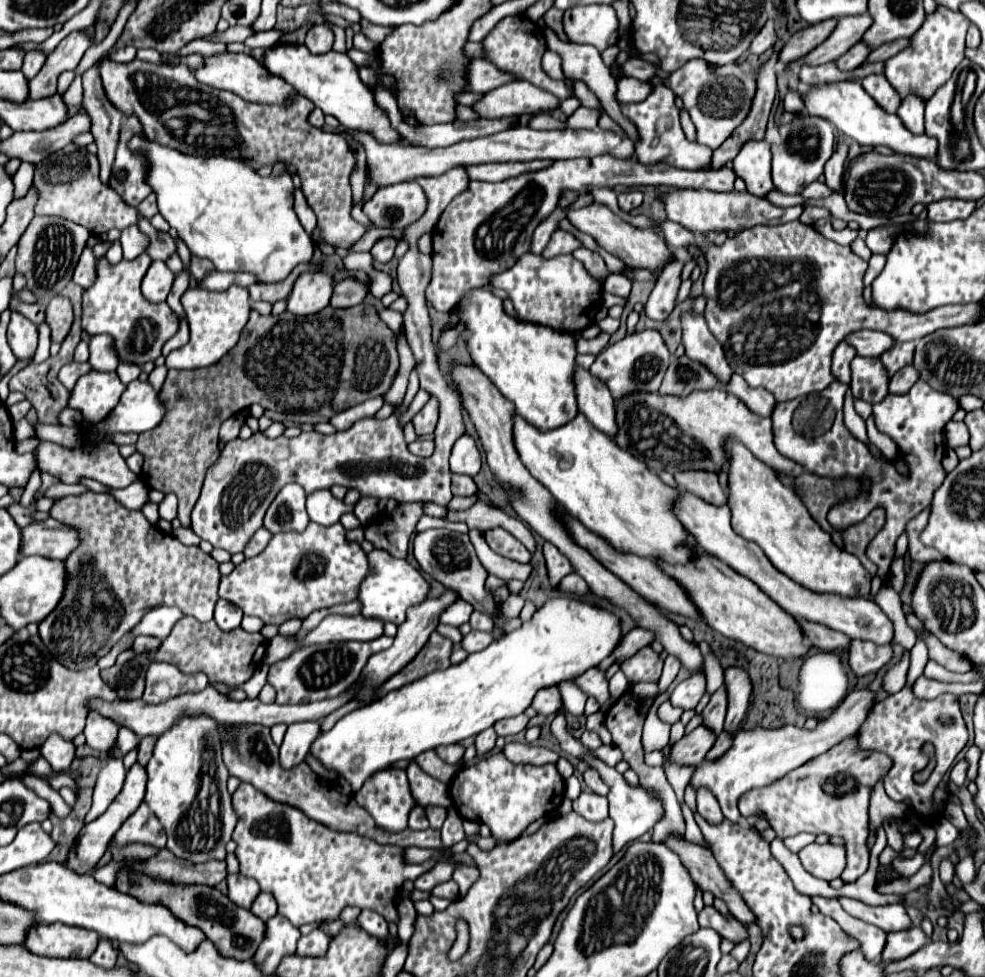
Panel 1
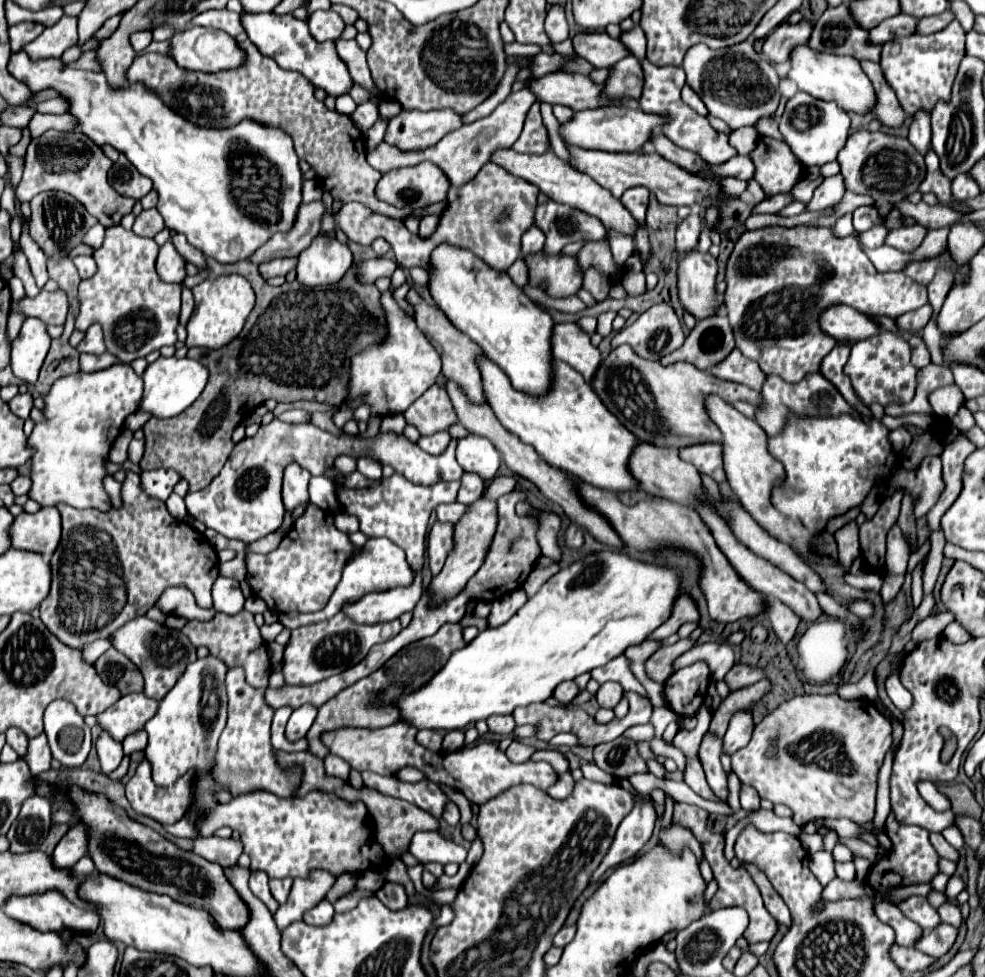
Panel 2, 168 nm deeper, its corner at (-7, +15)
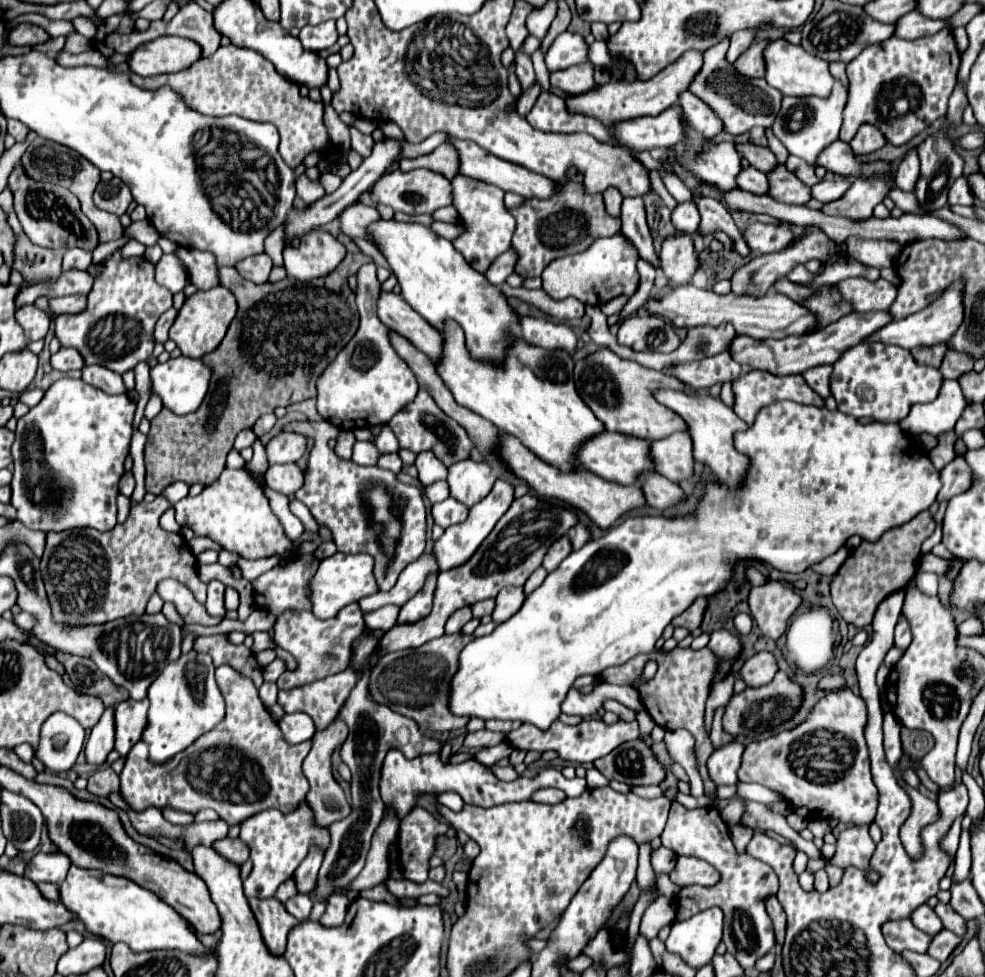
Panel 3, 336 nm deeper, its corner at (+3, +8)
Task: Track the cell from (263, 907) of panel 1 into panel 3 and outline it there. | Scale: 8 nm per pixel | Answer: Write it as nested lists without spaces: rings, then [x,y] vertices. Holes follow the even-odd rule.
[[[286,879],[286,883],[282,883],[278,887],[278,891],[274,893],[274,897],[280,901],[280,903],[286,903],[290,897],[296,895],[296,887],[294,887],[294,881],[292,879]]]

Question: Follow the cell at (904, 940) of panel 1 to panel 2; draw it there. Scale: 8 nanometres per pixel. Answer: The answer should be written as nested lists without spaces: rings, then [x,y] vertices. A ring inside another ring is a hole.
[[[942,922],[934,930],[924,932],[924,936],[920,938],[920,944],[916,944],[916,948],[920,948],[922,952],[928,952],[930,956],[940,958],[952,948],[956,936],[958,936],[958,930],[954,926]]]

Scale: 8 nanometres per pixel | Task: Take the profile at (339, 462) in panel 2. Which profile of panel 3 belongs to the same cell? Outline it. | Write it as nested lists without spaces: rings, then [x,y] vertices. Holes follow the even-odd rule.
[[[340,431],[340,435],[338,435],[338,443],[336,443],[336,447],[334,447],[334,451],[336,451],[336,455],[340,457],[340,459],[350,459],[352,457],[352,445],[354,445],[354,433],[352,431]]]

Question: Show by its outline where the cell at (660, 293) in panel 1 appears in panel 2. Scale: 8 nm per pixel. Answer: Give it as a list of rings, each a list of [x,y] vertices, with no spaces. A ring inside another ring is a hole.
[[[690,214],[686,220],[682,220],[678,224],[676,248],[678,248],[680,254],[688,252],[688,248],[694,248],[698,244],[700,228],[702,228],[702,220],[700,220],[700,216],[694,216],[694,214]]]

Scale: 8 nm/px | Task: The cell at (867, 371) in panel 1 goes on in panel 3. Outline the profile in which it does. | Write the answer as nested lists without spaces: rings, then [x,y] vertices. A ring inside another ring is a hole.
[[[860,343],[834,363],[830,377],[832,395],[838,411],[852,417],[872,417],[878,423],[898,423],[906,417],[914,403],[928,403],[936,399],[942,375],[934,367],[918,365],[910,351],[890,347],[886,343]]]

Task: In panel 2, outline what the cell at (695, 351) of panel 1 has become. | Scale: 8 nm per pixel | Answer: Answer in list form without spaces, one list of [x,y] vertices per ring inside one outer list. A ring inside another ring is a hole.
[[[698,248],[678,260],[678,296],[682,306],[694,316],[704,318],[718,312],[716,300],[716,258]]]

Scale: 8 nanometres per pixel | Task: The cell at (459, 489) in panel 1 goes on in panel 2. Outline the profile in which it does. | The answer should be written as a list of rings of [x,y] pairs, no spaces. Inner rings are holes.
[[[464,474],[462,476],[462,486],[458,490],[458,496],[456,496],[456,502],[458,504],[472,504],[476,502],[484,492],[484,482],[480,480],[480,476],[472,476],[472,474]]]

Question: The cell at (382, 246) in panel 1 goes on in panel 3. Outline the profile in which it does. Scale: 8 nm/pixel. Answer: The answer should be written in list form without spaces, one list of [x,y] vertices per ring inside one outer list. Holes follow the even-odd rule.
[[[366,263],[356,273],[358,291],[356,305],[360,313],[360,327],[352,341],[338,353],[338,357],[318,377],[318,411],[338,429],[372,429],[388,423],[402,407],[412,403],[418,395],[418,381],[410,367],[398,359],[394,347],[390,347],[390,327],[386,327],[376,313],[378,295],[382,285],[376,279],[376,265]]]

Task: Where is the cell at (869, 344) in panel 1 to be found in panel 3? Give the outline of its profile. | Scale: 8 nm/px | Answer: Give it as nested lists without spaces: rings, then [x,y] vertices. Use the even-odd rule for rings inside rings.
[[[694,285],[672,287],[660,301],[648,303],[648,313],[662,315],[670,319],[676,327],[698,327],[698,325],[712,325],[718,327],[722,323],[732,323],[738,335],[748,335],[752,339],[786,339],[792,335],[808,335],[820,329],[820,319],[816,313],[808,311],[808,307],[796,303],[784,293],[778,293],[774,287],[762,297],[752,295],[718,295],[714,291],[698,289]]]

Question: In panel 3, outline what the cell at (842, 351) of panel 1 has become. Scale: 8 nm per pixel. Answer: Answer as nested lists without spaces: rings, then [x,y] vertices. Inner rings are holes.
[[[818,365],[810,371],[804,373],[806,383],[822,397],[830,397],[830,373],[832,373],[832,365]]]

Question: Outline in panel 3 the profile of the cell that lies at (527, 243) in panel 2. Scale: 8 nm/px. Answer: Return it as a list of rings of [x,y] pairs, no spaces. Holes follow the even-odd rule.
[[[508,249],[502,253],[486,271],[486,277],[492,285],[502,285],[512,273],[514,273],[514,263],[518,263],[518,253],[514,249]]]

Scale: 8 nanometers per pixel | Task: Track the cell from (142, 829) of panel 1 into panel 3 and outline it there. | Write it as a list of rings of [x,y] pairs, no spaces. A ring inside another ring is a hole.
[[[218,667],[216,681],[226,701],[226,717],[212,731],[164,765],[152,765],[148,761],[148,747],[142,741],[138,741],[130,749],[130,755],[126,755],[126,765],[120,773],[120,795],[132,811],[174,807],[186,813],[196,813],[210,807],[228,825],[238,825],[242,819],[268,807],[282,811],[286,807],[294,809],[306,797],[310,787],[302,773],[302,761],[310,751],[310,741],[288,745],[262,705],[254,683],[232,667]]]

